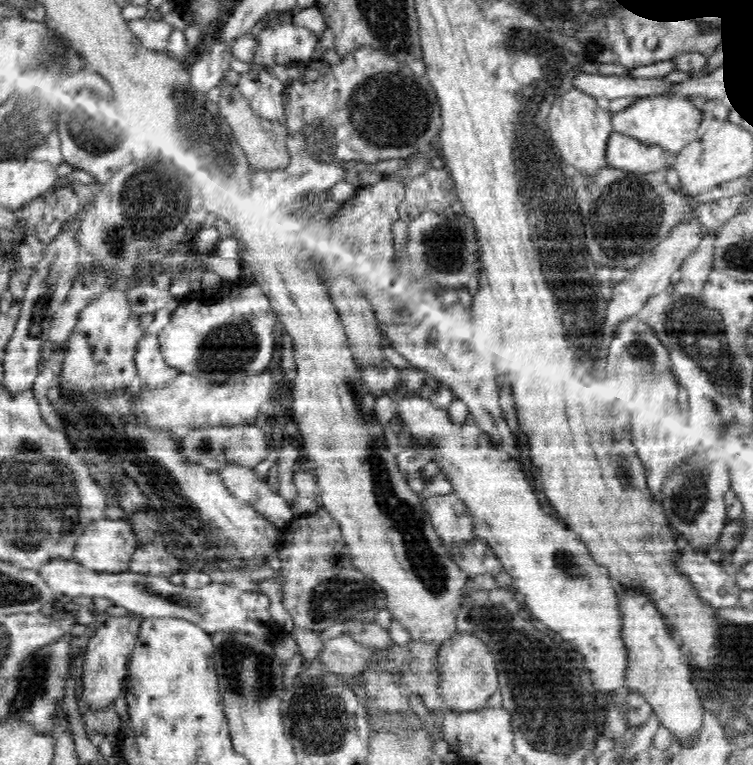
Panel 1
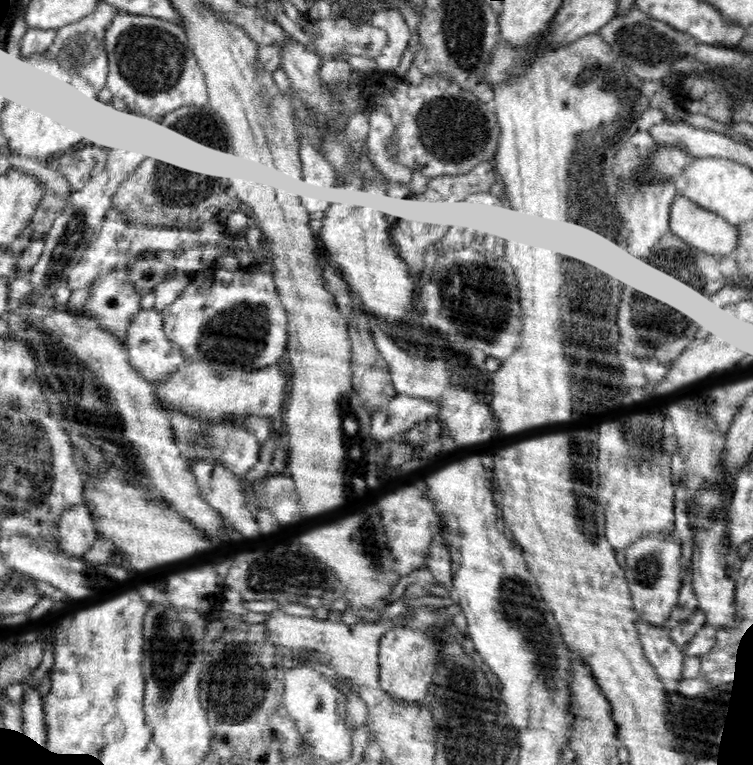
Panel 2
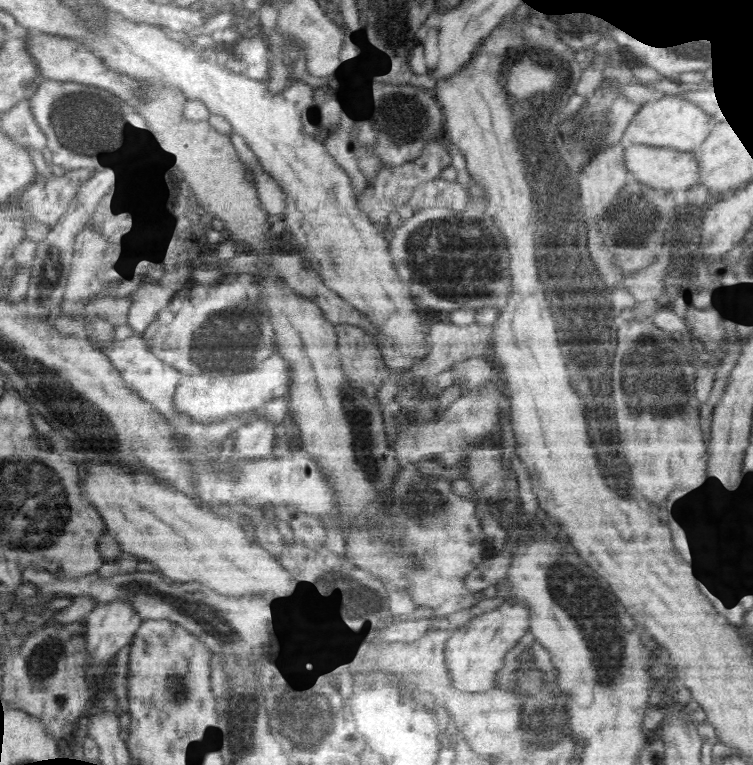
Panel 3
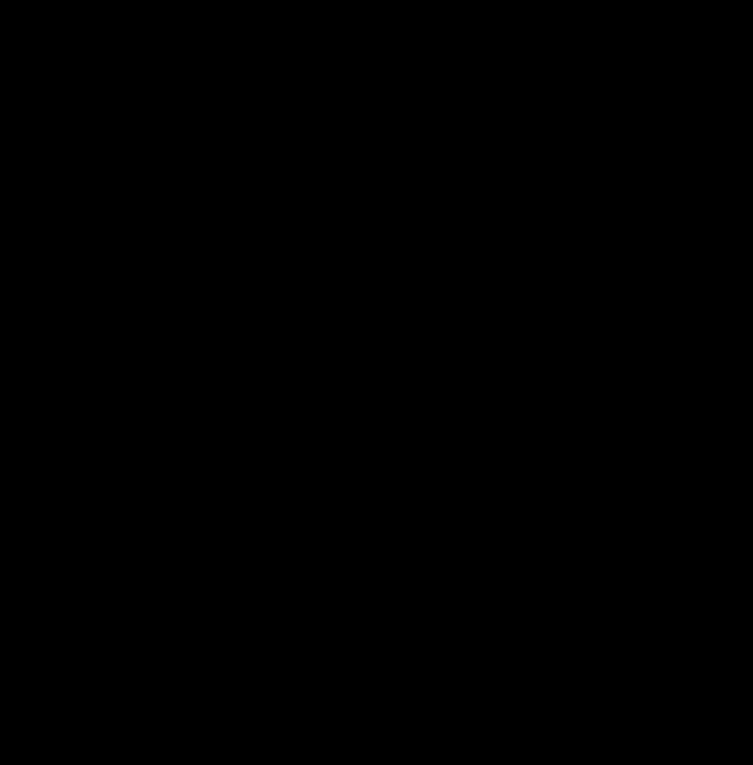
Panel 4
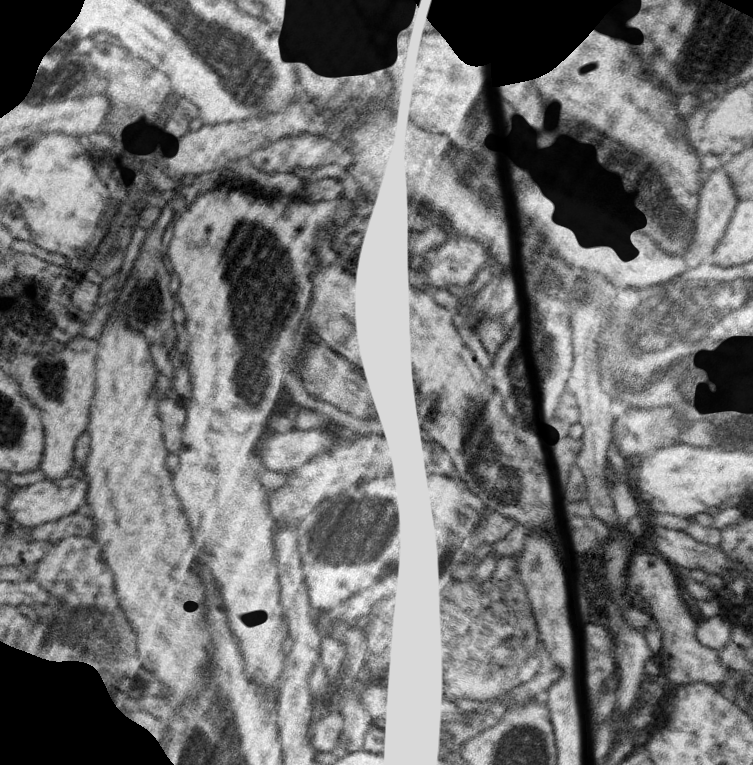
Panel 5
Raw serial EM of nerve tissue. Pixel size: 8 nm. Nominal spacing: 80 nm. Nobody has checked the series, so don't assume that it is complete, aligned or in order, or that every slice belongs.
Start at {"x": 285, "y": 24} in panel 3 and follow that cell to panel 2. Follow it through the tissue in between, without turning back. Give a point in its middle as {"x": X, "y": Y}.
{"x": 391, "y": 20}

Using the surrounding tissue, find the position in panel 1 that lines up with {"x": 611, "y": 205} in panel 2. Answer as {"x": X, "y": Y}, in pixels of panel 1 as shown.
{"x": 555, "y": 159}

